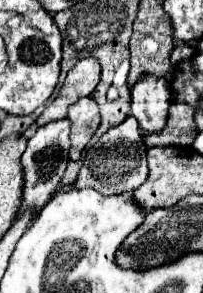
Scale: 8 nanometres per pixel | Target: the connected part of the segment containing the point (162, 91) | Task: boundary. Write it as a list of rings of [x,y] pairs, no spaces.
[[[144,79],[136,83],[130,93],[132,115],[136,117],[144,135],[160,133],[168,121],[172,95],[164,79]]]

